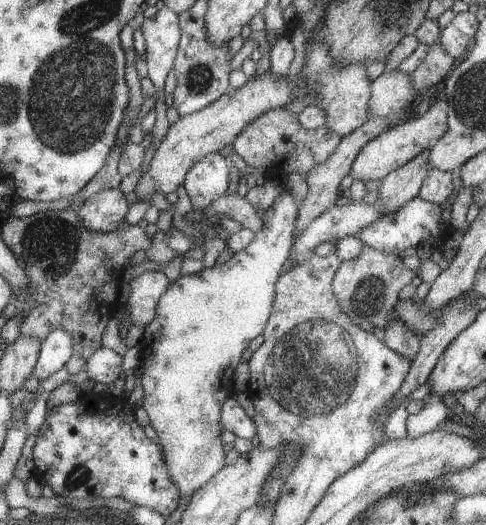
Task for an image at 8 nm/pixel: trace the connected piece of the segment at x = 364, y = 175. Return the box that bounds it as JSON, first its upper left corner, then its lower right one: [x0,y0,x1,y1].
[350,99,449,182]

